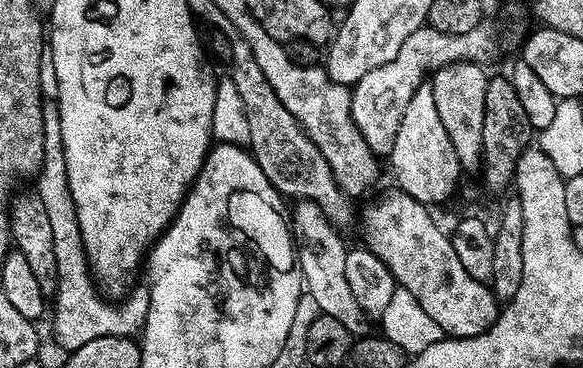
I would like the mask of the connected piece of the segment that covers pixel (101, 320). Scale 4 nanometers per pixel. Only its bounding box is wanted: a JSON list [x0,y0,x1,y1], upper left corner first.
[35,101,146,351]

